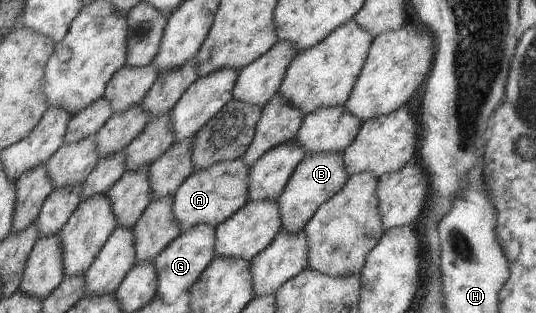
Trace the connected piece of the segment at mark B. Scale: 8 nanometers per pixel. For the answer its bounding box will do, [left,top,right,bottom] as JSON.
[277,152,349,233]

